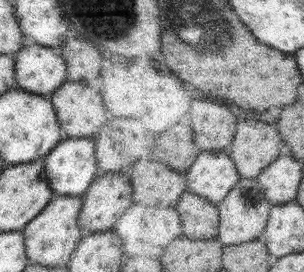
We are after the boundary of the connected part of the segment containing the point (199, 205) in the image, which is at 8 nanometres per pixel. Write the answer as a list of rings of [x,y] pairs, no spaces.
[[[189,191],[177,205],[185,235],[190,239],[213,239],[220,232],[219,205]]]

